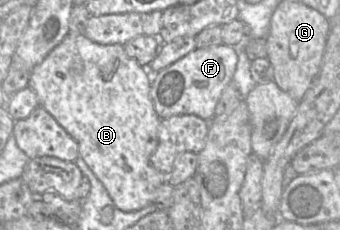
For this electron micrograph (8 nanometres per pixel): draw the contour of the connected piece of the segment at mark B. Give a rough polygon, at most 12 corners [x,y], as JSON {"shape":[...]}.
{"shape":[[68,34],[40,107],[116,208],[153,203],[161,119],[123,45]]}

